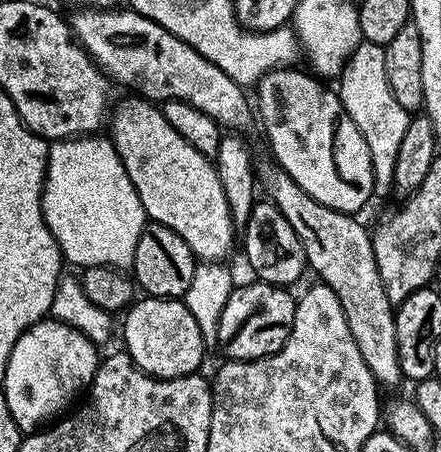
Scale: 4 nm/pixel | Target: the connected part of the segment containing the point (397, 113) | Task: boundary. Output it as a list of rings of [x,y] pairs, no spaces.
[[[362,41],[345,62],[340,74],[342,91],[340,98],[342,107],[348,117],[360,129],[364,141],[368,145],[368,153],[372,157],[374,181],[379,188],[391,186],[396,165],[396,149],[404,139],[404,129],[408,122],[408,112],[392,97],[388,89],[388,81],[384,77],[383,44]]]

